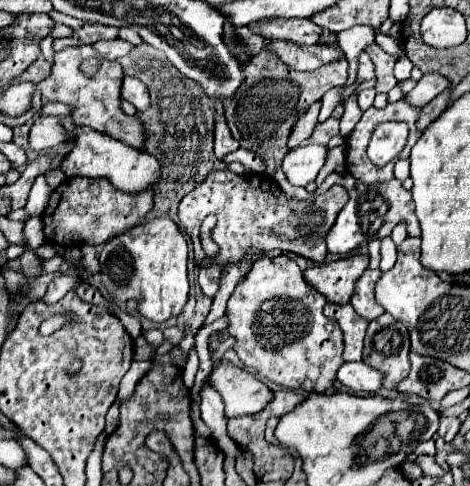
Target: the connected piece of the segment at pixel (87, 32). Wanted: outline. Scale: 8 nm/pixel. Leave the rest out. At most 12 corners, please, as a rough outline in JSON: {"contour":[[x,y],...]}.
{"contour":[[86,22],[54,50],[118,38],[118,28]]}

